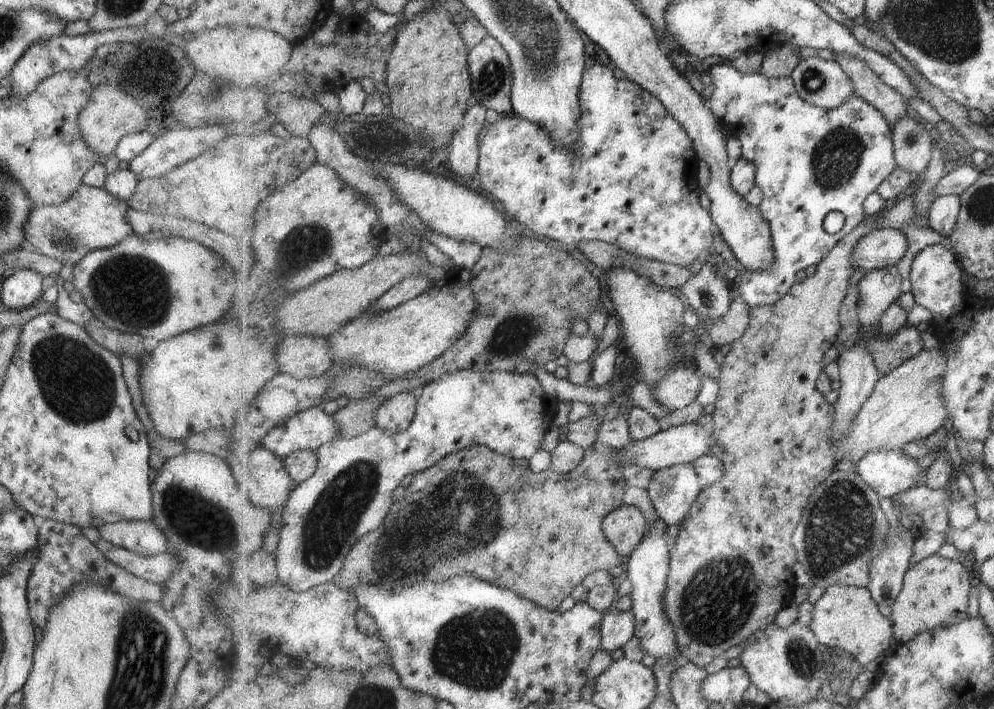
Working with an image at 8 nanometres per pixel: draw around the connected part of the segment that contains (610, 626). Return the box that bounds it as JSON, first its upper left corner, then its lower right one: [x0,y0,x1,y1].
[601,608,636,653]

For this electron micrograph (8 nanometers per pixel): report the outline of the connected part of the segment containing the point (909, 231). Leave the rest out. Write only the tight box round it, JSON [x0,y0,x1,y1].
[897,219,949,278]

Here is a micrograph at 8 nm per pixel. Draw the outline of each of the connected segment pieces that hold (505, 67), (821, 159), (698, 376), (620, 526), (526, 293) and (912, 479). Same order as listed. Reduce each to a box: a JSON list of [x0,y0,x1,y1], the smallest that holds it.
[[468,35,514,115],[709,65,898,307],[653,365,702,411],[604,505,648,557],[413,237,601,383],[854,449,929,498]]

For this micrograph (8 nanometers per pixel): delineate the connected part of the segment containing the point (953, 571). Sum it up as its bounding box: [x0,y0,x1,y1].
[891,555,969,644]

